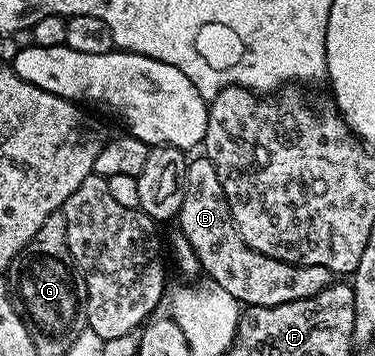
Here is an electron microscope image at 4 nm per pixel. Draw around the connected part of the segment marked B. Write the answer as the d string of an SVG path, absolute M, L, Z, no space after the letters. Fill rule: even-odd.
M206 157L199 158L189 158L184 168L184 196L178 216L178 229L186 241L190 241L190 249L194 249L198 257L201 272L211 282L226 289L230 297L248 307L269 307L314 297L314 293L322 293L322 289L332 284L334 272L322 265L299 267L250 249L234 225L230 205L214 165Z

